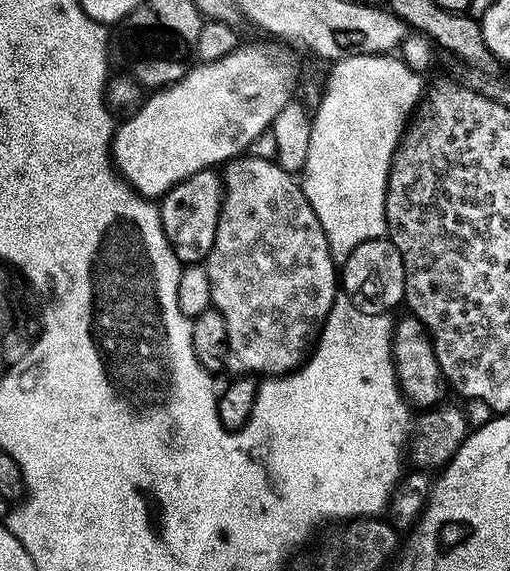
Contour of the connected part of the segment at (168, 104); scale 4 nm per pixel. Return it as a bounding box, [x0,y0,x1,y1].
[111,44,299,200]

